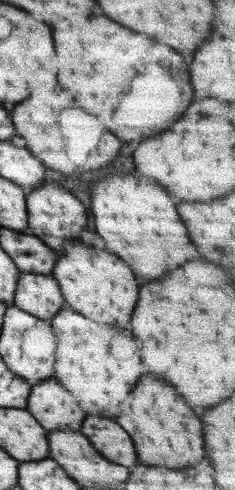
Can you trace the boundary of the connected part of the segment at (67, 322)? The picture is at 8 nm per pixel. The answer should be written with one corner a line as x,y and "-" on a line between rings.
59,310
49,322
57,340
53,366
55,380
77,400
79,408
86,415
99,418
117,416
119,404
127,398
127,394
135,388
137,378
145,372
141,366
139,348
135,348
129,358
115,358
109,352
109,340
113,338
113,332
109,332
103,324
91,322
71,310

